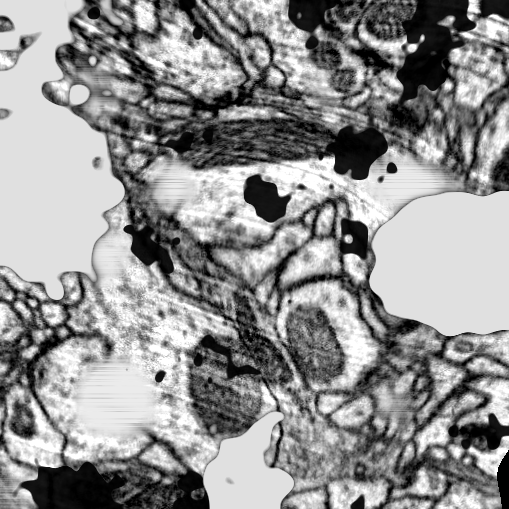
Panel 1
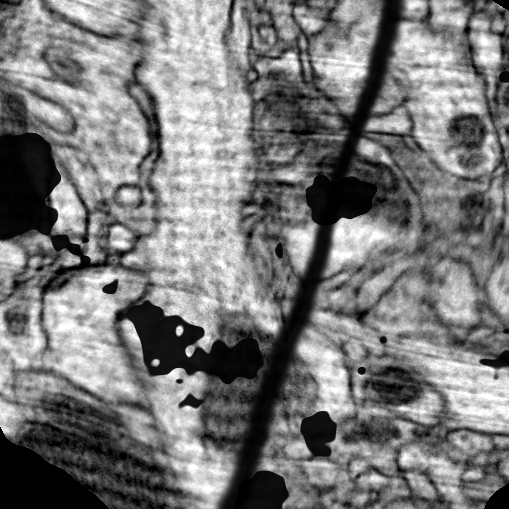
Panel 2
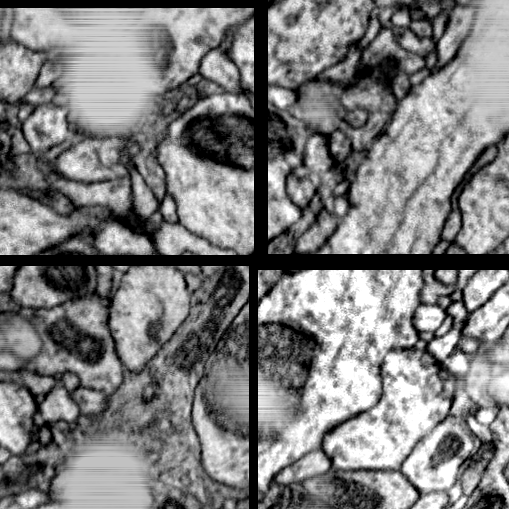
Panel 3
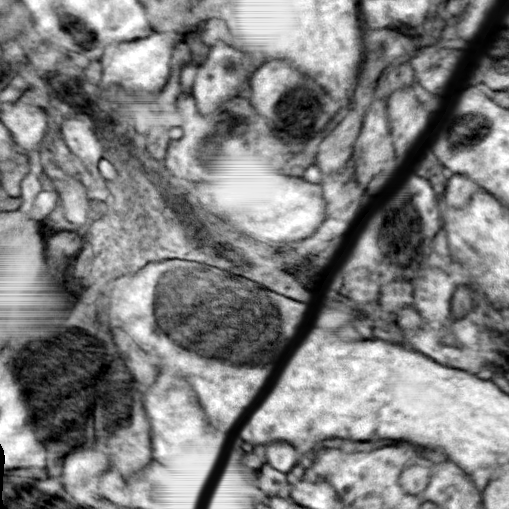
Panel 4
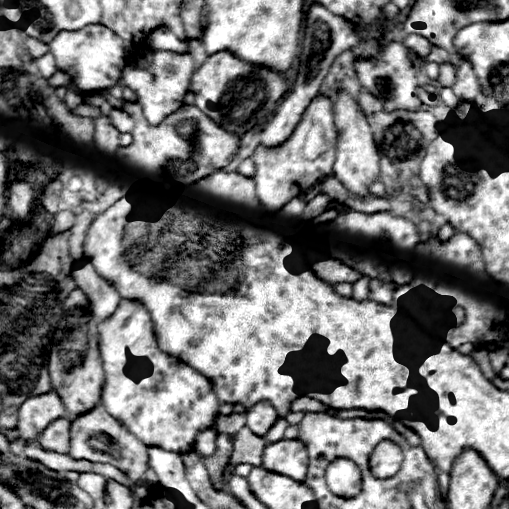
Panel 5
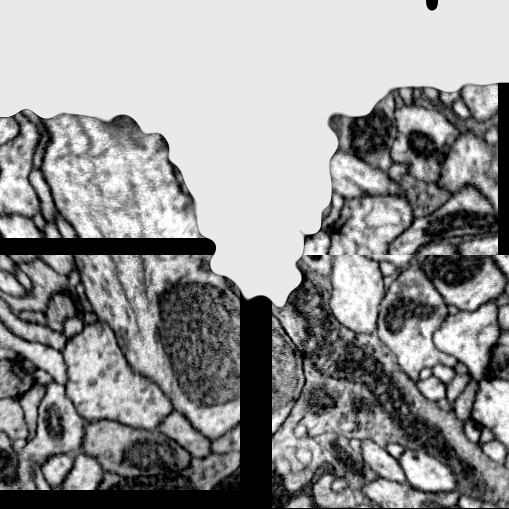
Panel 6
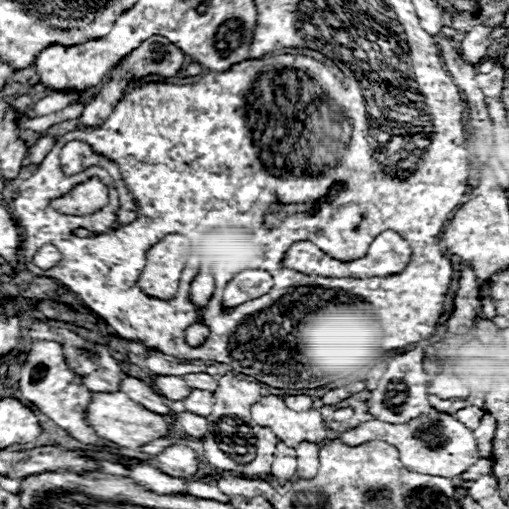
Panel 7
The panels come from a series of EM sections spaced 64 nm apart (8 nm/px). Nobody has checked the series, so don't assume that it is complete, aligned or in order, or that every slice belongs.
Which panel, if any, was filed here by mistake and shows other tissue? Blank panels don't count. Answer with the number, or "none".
7

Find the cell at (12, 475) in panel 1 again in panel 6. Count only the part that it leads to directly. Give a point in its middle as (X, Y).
(54, 470)

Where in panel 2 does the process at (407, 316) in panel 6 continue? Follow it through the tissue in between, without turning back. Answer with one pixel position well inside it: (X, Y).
(372, 437)

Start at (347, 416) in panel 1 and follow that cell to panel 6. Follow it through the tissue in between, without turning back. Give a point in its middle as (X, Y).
(432, 390)

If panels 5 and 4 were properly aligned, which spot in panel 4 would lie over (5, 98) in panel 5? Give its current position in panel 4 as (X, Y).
(57, 96)

